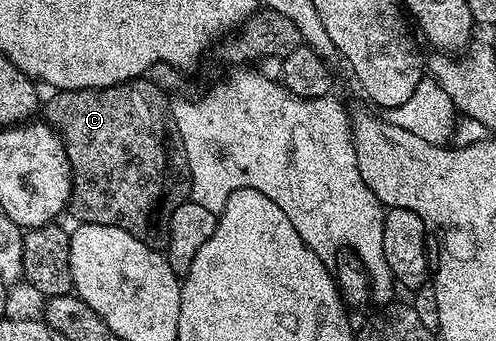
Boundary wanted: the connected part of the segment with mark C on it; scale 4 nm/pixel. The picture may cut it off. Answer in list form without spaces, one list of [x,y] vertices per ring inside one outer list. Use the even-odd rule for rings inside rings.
[[[151,78],[128,80],[111,88],[64,88],[50,93],[41,112],[63,143],[71,167],[69,212],[84,224],[117,226],[133,238],[159,250],[167,239],[167,220],[177,206],[188,203],[191,194],[190,168],[175,129],[169,100]]]

